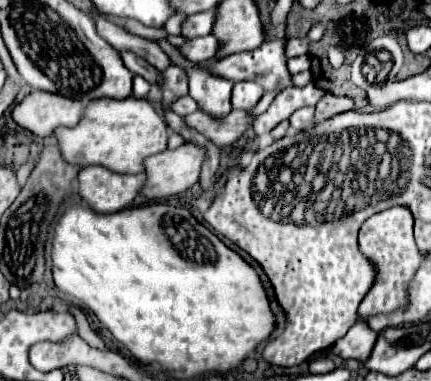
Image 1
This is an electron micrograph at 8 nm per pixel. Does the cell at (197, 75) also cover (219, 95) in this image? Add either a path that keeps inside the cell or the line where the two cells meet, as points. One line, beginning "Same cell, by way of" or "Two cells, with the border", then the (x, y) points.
Same cell, by way of (202, 96)

